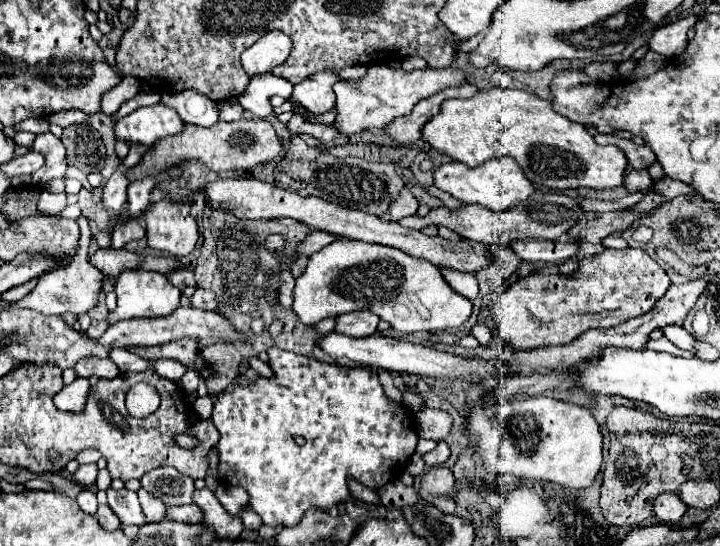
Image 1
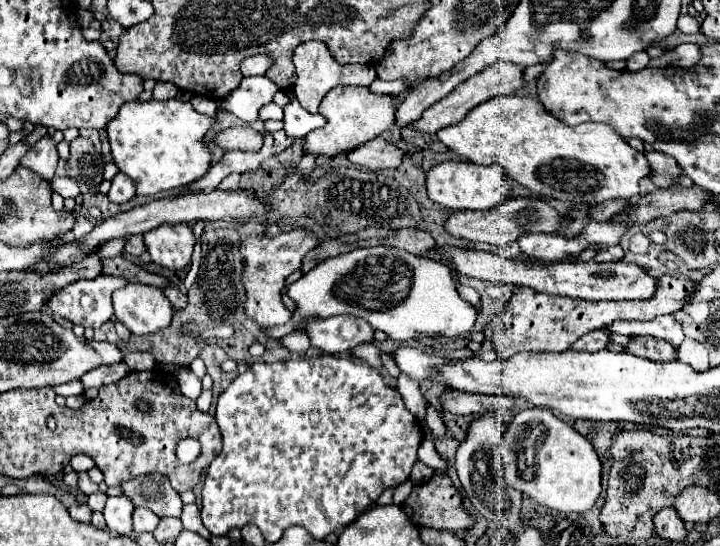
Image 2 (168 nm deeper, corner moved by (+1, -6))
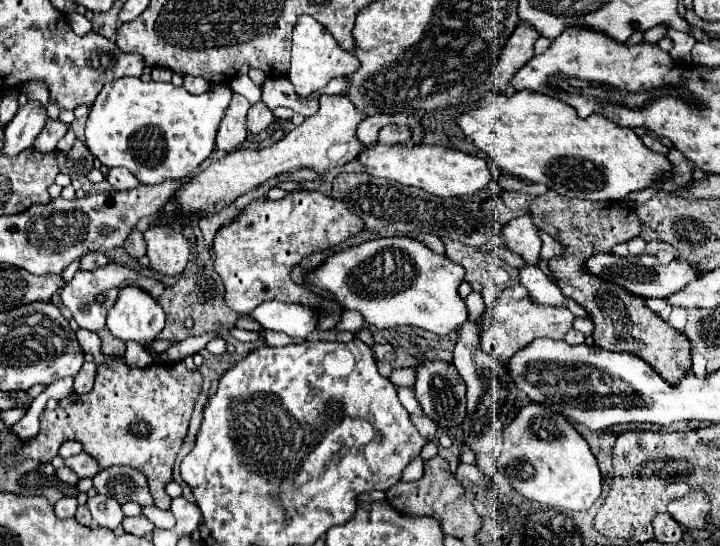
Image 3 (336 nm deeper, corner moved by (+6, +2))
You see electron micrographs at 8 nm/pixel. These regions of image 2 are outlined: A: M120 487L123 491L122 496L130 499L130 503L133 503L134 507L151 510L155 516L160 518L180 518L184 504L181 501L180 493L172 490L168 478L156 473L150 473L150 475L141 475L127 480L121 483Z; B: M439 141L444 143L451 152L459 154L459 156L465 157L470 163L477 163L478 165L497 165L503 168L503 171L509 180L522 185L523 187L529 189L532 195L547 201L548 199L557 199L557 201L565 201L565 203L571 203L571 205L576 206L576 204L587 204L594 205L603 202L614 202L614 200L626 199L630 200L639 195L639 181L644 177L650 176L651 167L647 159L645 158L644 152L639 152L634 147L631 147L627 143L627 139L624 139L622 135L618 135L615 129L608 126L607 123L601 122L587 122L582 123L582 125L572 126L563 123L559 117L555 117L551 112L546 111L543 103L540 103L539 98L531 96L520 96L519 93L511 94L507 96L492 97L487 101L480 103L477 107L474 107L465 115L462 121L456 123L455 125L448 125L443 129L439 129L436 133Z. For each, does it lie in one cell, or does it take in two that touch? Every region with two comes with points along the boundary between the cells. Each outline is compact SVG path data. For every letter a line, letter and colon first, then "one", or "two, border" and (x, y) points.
A: one
B: one

